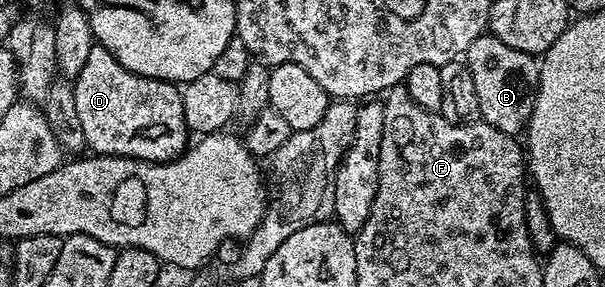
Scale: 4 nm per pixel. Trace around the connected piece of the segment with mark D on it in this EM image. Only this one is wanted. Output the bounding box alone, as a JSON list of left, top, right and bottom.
[73,45,189,163]

